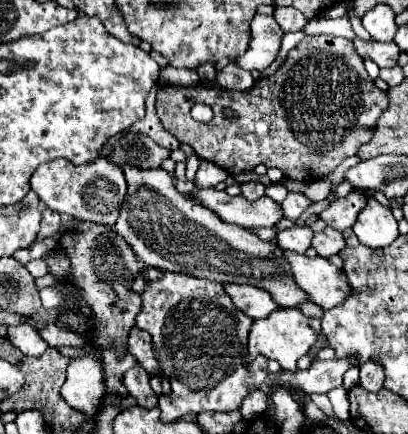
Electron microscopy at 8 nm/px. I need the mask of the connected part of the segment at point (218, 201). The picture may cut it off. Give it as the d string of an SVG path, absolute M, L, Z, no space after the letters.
M214 188L194 192L196 200L204 206L218 212L218 216L230 224L256 230L256 228L272 228L284 218L284 210L278 202L268 196L262 196L256 202L246 200L244 196L228 196L226 192L218 192Z

